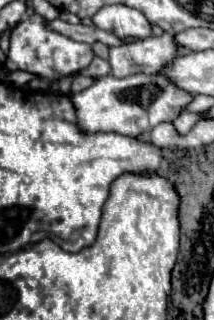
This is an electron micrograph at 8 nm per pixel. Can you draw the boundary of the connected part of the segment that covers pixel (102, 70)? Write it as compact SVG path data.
M95 56L95 58L93 58L93 62L91 62L91 64L89 64L85 70L81 70L79 74L83 74L83 76L87 76L87 78L97 80L97 78L107 76L109 72L111 72L109 62L107 62L107 60L103 60L103 58L99 58L99 56Z

